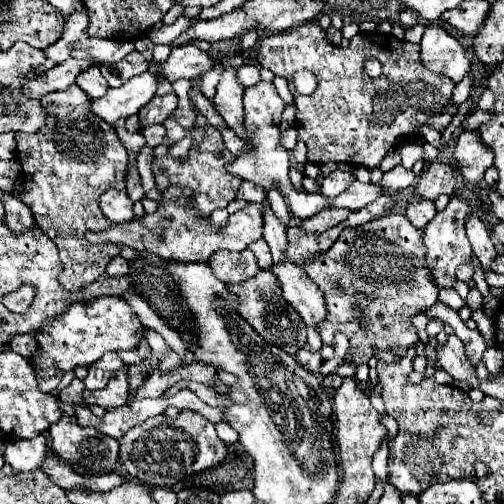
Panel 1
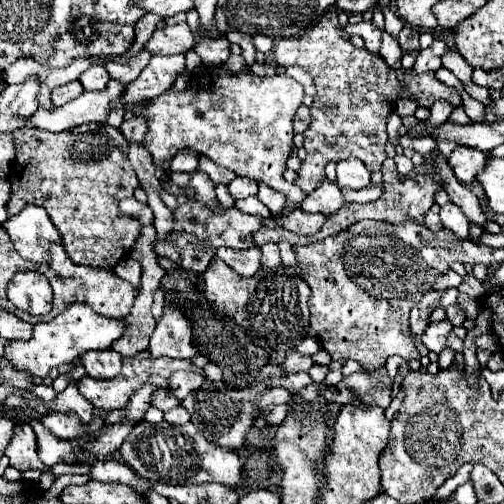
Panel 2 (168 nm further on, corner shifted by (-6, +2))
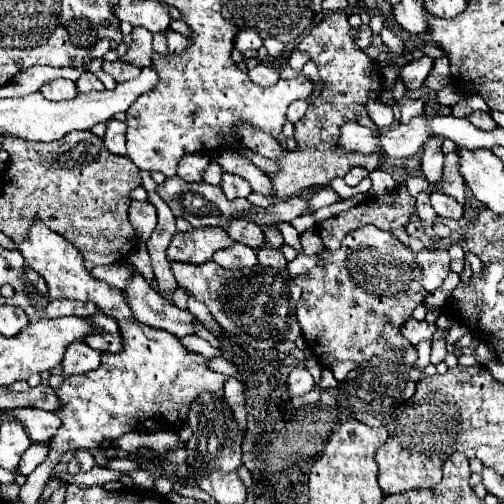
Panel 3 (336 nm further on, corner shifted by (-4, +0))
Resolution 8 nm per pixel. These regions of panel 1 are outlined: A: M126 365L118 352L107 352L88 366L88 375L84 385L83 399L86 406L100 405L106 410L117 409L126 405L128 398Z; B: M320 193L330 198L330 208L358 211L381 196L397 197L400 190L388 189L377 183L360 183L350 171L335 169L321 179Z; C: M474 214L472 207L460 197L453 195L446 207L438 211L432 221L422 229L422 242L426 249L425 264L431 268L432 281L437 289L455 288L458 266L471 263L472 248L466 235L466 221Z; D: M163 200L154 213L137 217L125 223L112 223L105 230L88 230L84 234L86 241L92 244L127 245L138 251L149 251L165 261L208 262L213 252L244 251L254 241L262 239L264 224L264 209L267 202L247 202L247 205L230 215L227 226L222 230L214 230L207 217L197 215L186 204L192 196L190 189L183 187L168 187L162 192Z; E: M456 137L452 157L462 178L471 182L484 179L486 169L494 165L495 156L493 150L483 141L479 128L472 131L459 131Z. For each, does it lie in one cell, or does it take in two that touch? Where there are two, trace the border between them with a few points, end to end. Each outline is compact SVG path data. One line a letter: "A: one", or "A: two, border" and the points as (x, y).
A: two, border (126, 375), (123, 372), (118, 372), (102, 388), (86, 390)
B: two, border (356, 180), (336, 196), (330, 198)
C: one
D: one
E: one

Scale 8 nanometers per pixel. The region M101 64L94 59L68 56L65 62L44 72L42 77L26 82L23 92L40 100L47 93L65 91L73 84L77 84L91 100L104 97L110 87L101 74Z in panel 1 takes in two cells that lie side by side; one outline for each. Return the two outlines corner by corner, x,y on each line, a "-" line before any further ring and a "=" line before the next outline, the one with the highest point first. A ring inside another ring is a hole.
68,56
65,62
56,65
53,69
44,72
42,77
31,80
24,85
23,92
40,100
47,93
65,91
76,84
77,76
93,66
101,67
94,59
79,59
76,56
=
96,66
83,71
77,76
76,84
89,95
91,100
104,97
110,88
105,77
101,74
100,68

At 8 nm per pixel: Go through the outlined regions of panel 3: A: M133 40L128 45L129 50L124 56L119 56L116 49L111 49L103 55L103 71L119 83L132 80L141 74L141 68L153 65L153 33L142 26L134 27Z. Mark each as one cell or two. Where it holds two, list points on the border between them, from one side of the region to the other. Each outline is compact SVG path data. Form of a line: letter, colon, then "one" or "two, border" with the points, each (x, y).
A: two, border (103, 60), (120, 59), (141, 67)

